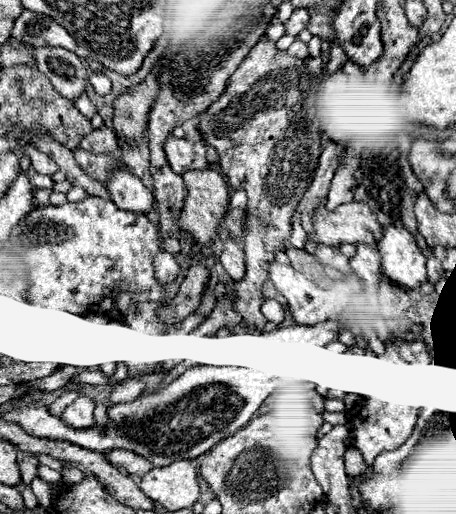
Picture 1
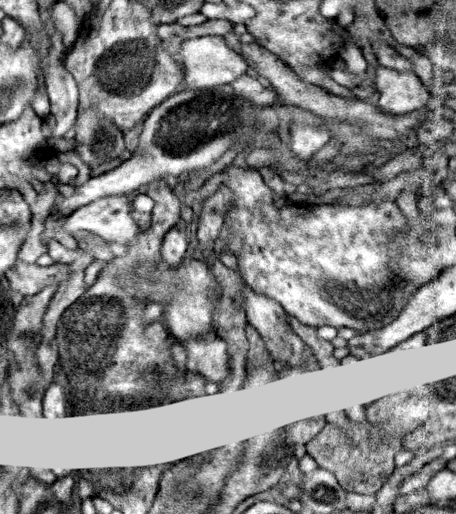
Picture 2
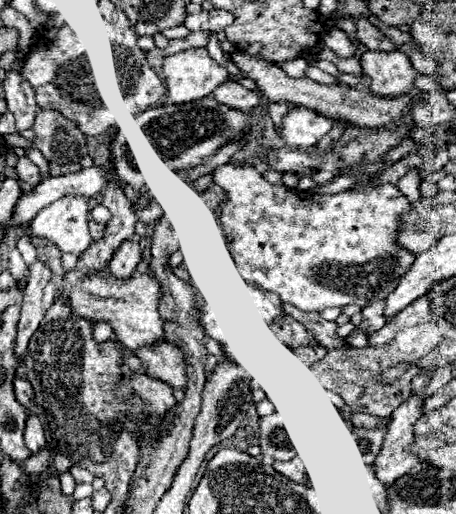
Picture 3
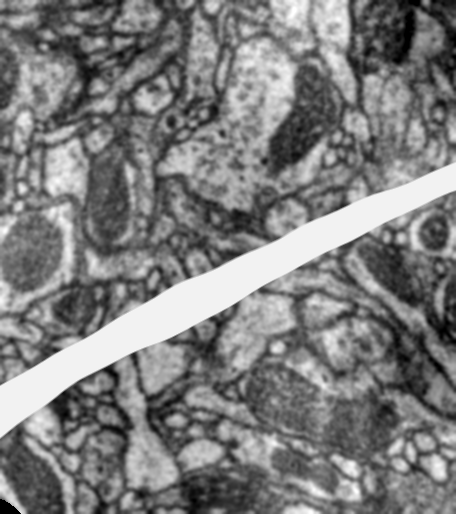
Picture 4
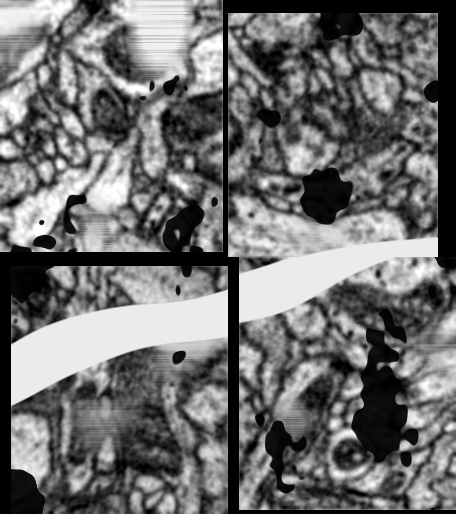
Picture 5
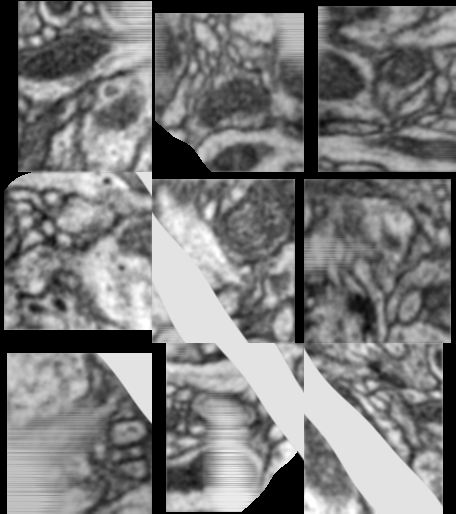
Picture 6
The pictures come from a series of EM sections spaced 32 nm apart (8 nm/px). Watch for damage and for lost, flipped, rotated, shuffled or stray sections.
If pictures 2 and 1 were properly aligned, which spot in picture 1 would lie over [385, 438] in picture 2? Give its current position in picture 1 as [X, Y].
[2, 132]

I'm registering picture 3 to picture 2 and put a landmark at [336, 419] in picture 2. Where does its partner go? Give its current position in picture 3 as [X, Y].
[338, 348]

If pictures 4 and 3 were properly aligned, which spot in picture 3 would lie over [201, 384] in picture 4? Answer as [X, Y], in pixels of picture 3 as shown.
[51, 270]

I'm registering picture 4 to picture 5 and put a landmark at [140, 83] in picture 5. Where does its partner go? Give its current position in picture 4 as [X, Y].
[59, 261]

